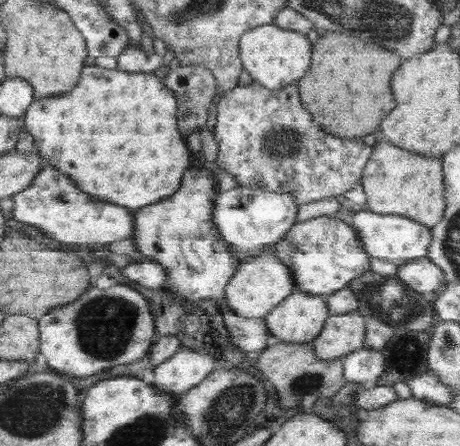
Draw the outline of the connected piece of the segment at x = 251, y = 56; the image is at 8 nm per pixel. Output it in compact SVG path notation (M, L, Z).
M274 23L248 30L240 41L242 63L252 80L260 82L269 90L281 90L300 81L311 66L314 47L307 38L295 30L283 30Z

